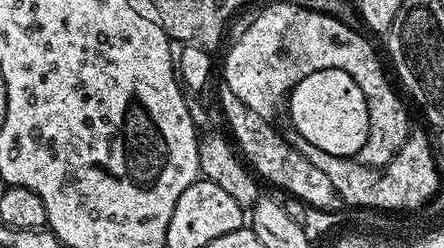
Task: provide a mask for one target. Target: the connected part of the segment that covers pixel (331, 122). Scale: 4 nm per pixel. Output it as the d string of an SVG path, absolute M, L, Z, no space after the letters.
M328 68L320 72L312 72L312 76L304 76L290 91L288 110L290 106L290 122L294 125L293 133L303 137L306 146L317 151L319 154L331 154L337 158L354 158L368 140L368 106L365 104L364 93L360 90L360 84L348 76L348 72Z

